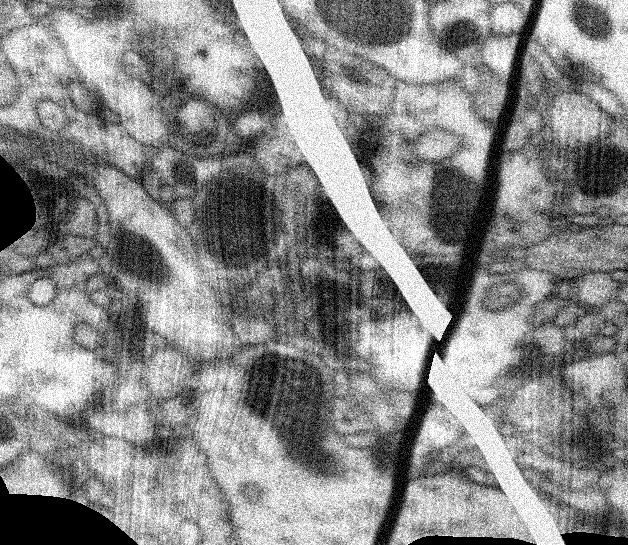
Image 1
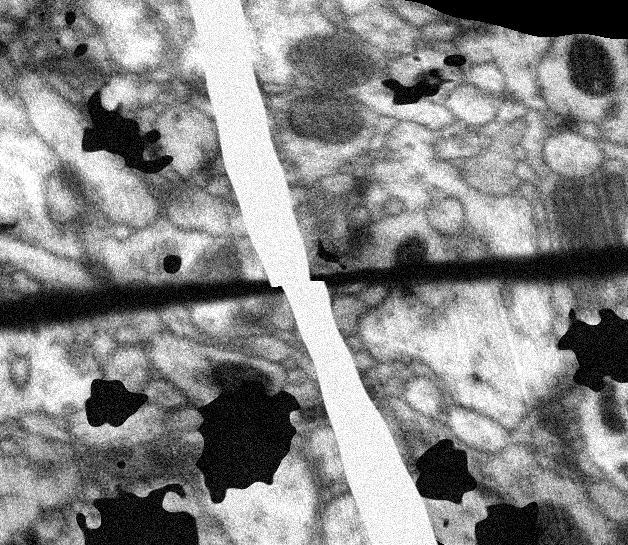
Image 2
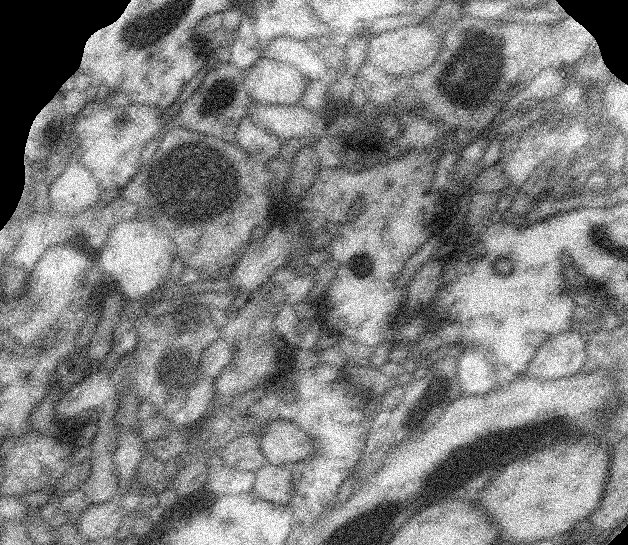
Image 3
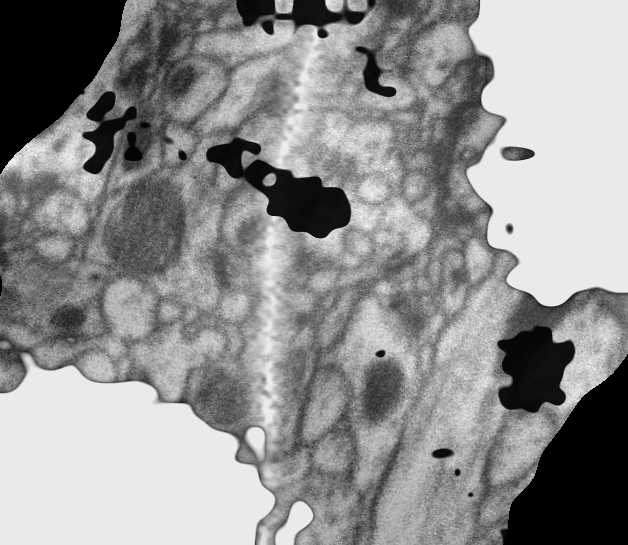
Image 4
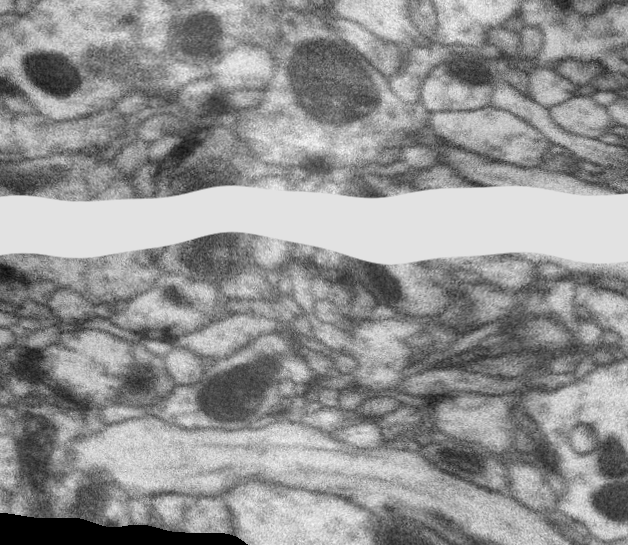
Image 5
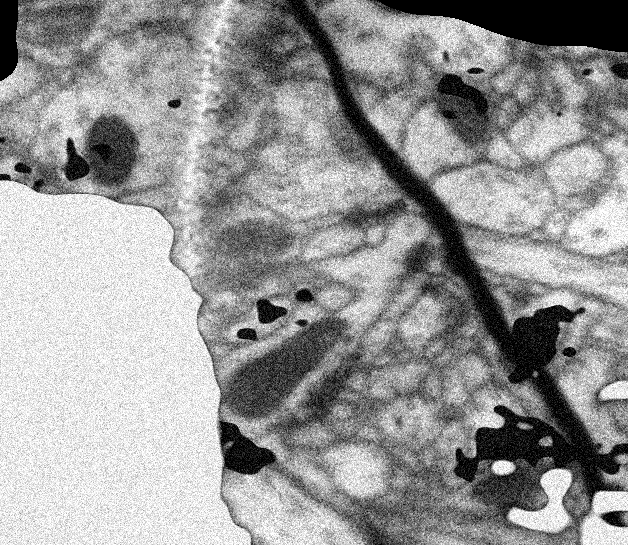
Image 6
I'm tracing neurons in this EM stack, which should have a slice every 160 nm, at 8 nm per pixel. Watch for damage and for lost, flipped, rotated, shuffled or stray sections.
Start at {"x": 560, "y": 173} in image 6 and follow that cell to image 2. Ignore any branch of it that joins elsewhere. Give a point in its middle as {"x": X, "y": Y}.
{"x": 566, "y": 152}

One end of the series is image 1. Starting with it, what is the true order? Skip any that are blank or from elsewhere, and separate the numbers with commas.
1, 2, 3, 4, 5, 6

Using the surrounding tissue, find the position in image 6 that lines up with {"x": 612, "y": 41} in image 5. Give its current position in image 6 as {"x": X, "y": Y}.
{"x": 611, "y": 81}

